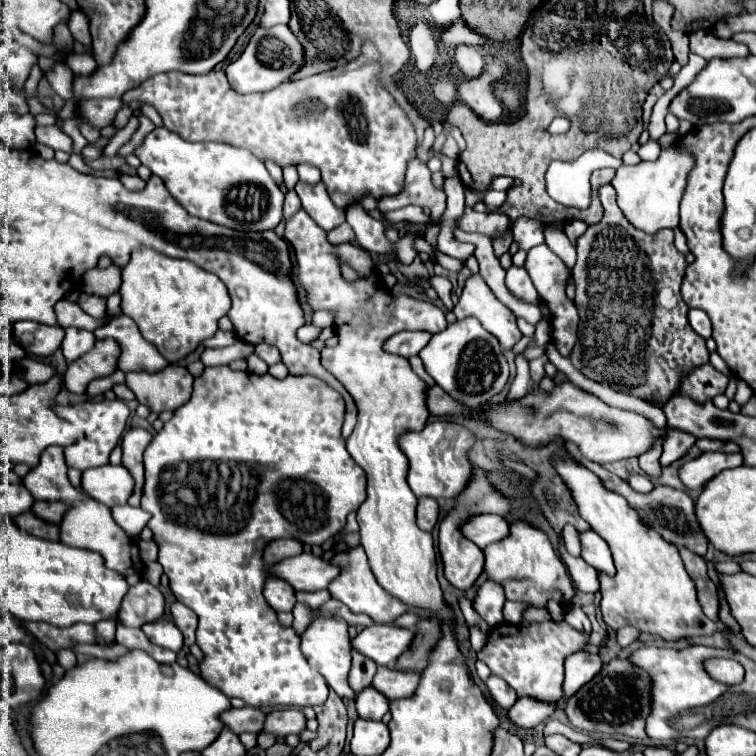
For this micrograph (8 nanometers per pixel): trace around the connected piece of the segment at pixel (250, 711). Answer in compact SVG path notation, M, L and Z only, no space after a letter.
M244 706L240 710L232 708L222 714L224 726L228 726L236 734L242 734L242 732L258 734L264 728L264 720L266 720L266 712L260 708L250 708L250 706Z

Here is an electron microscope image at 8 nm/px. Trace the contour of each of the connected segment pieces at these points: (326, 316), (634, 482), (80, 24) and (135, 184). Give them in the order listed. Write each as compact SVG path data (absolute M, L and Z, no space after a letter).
M316 311L313 314L312 323L318 327L330 327L334 325L335 314L331 311Z
M634 474L628 482L630 482L630 486L632 486L636 492L650 492L650 490L654 488L654 484L652 484L652 480L650 480L648 476L638 476L638 474Z
M74 10L74 12L72 12L72 16L70 16L68 26L70 26L70 32L72 32L74 40L80 40L80 42L82 42L82 44L86 44L88 48L92 46L90 30L88 30L88 18L86 18L86 14L84 14L84 12Z
M118 172L118 180L126 186L126 188L132 188L132 190L142 190L144 188L144 180L138 178L136 174L126 174L126 172Z

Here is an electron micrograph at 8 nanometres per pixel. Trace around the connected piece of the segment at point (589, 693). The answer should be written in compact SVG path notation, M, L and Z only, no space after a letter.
M610 660L600 674L596 674L574 696L564 700L564 714L570 724L584 732L598 732L608 736L630 736L636 740L648 738L644 734L644 718L650 710L650 680L644 670L636 670L626 660Z

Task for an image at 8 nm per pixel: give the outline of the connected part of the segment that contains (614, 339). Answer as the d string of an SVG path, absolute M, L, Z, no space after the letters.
M610 184L600 188L600 200L604 216L598 224L588 226L582 236L576 238L578 262L572 268L576 282L574 304L580 314L578 342L570 356L572 364L586 376L600 384L606 384L618 392L650 400L658 406L668 402L678 390L682 380L698 366L708 364L708 348L688 324L688 306L680 296L680 284L686 270L684 254L674 246L674 232L660 230L660 234L644 234L624 218L616 204L616 192Z

